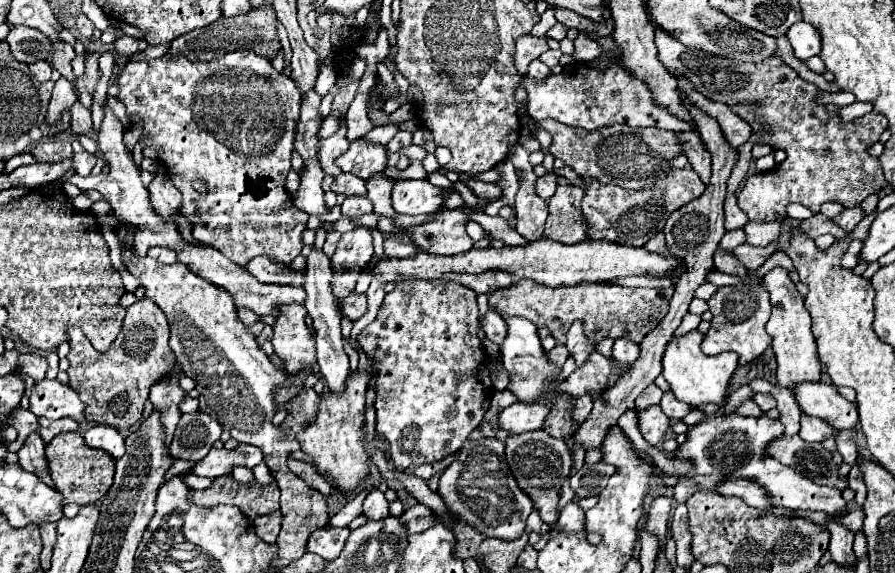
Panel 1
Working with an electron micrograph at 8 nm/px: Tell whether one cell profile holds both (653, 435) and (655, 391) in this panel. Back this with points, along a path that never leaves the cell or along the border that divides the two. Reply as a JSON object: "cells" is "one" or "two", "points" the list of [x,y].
{"cells":"two","points":[[638,411],[646,410],[647,408],[650,408],[652,405],[659,405]]}

